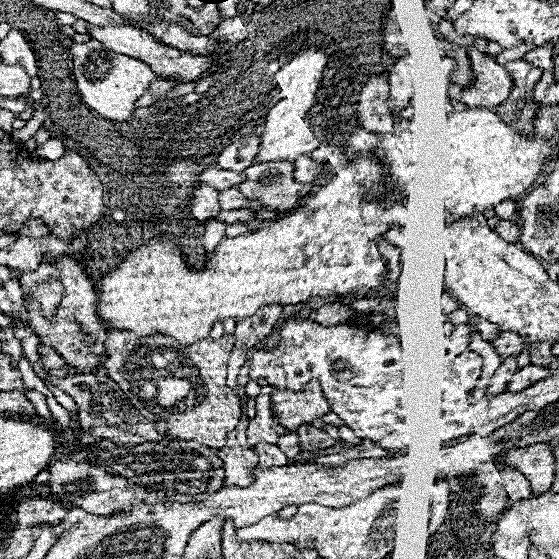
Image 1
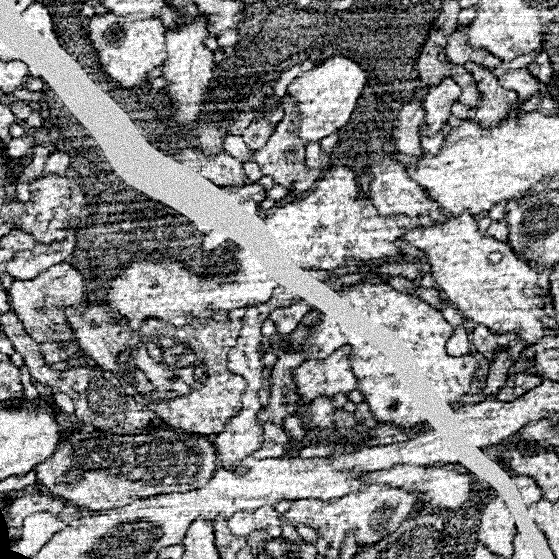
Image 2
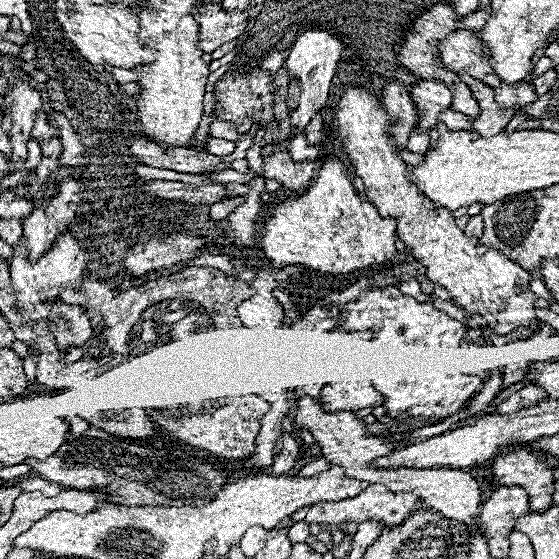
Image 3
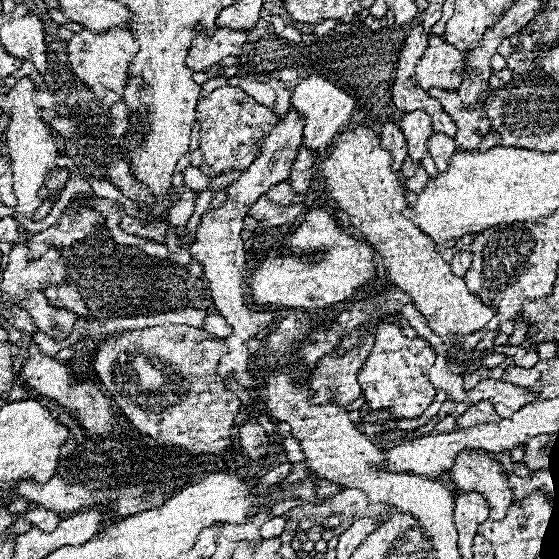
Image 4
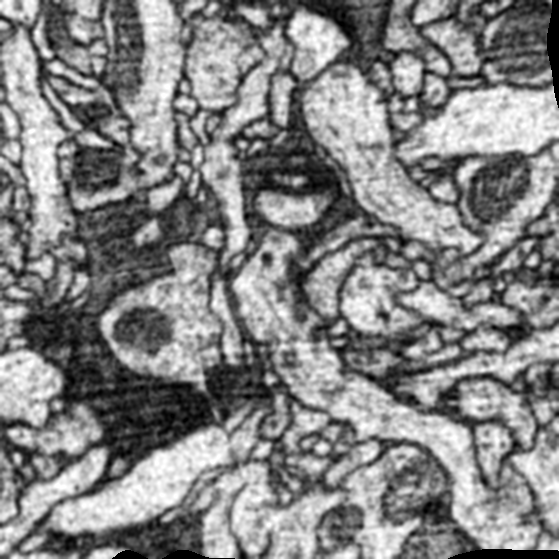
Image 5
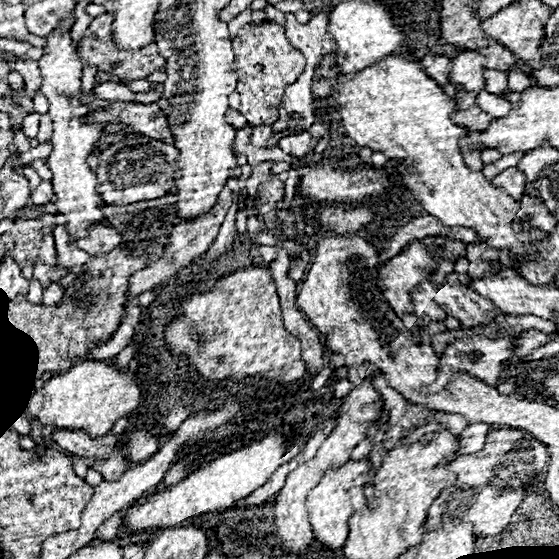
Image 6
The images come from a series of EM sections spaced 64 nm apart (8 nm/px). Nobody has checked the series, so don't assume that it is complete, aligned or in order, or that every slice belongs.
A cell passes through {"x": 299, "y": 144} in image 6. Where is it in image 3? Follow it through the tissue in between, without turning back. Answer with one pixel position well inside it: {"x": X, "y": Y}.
{"x": 300, "y": 150}

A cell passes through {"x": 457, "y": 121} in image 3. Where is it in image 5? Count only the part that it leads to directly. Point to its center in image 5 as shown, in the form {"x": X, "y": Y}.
{"x": 435, "y": 92}

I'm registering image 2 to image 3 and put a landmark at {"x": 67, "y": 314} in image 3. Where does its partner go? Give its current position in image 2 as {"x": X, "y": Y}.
{"x": 60, "y": 321}

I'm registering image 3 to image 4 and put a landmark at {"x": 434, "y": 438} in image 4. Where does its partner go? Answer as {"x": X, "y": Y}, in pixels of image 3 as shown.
{"x": 468, "y": 427}

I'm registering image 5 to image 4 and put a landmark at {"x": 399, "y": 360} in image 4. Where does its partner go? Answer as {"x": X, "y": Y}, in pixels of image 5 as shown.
{"x": 379, "y": 287}

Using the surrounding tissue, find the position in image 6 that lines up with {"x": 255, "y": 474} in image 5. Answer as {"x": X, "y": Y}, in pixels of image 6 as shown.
{"x": 345, "y": 489}

